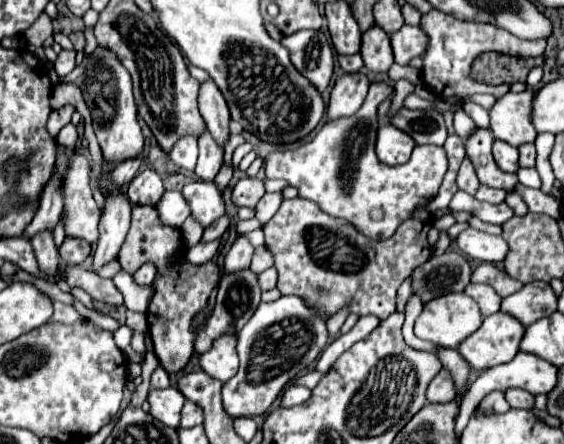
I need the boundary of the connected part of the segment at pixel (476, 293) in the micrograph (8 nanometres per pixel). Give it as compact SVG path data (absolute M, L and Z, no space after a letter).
M468 284L466 290L464 290L468 296L472 296L478 304L480 304L480 312L484 316L490 316L490 314L496 314L500 310L500 302L502 298L496 294L496 290L492 290L492 286L488 284Z

